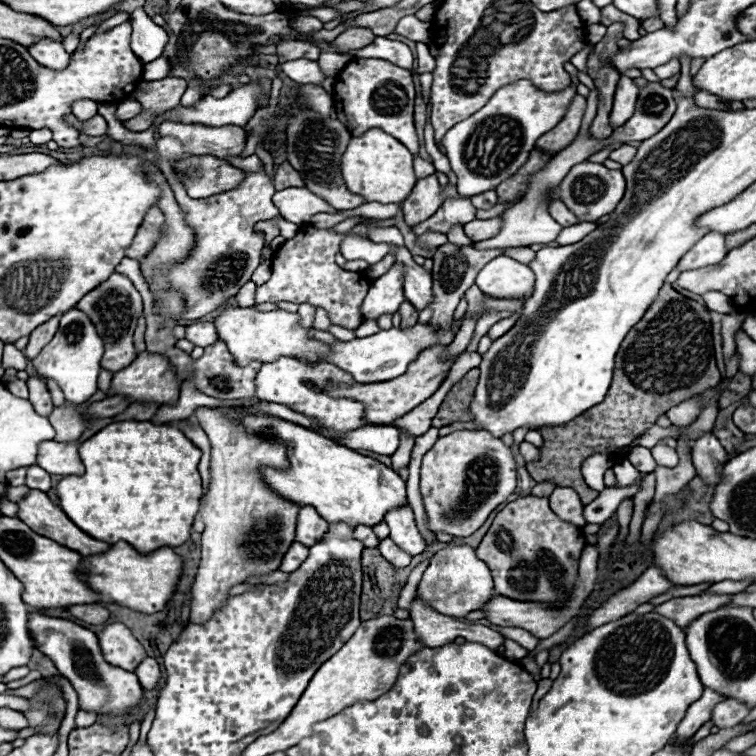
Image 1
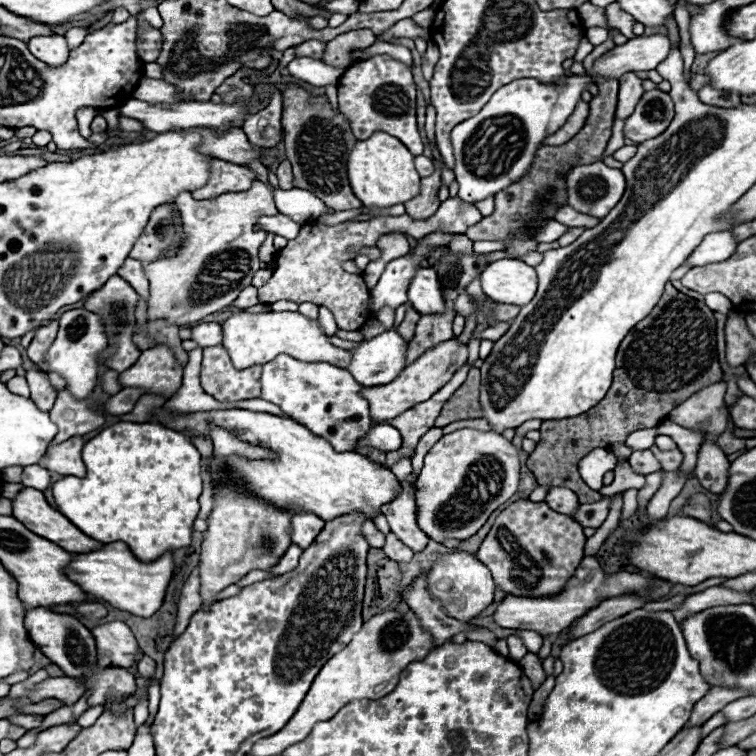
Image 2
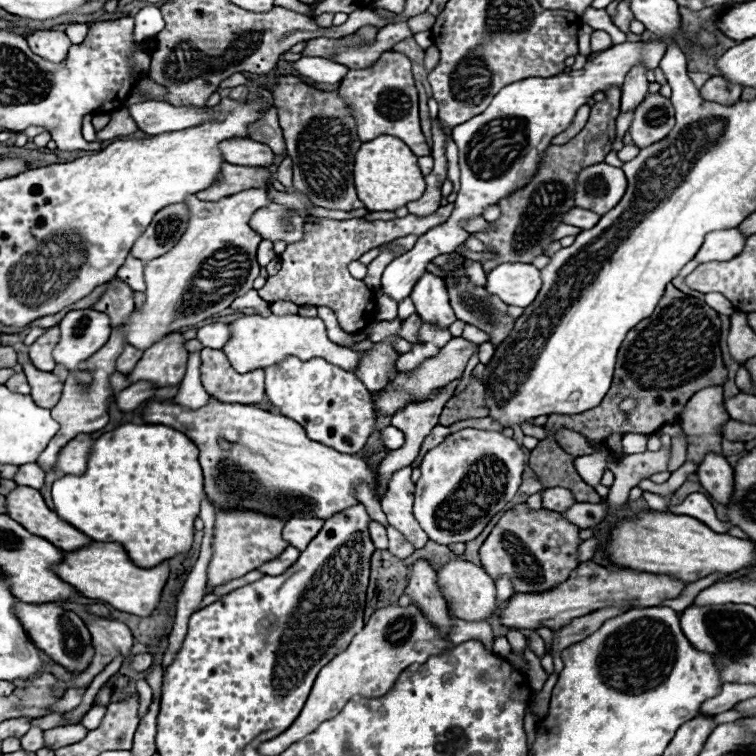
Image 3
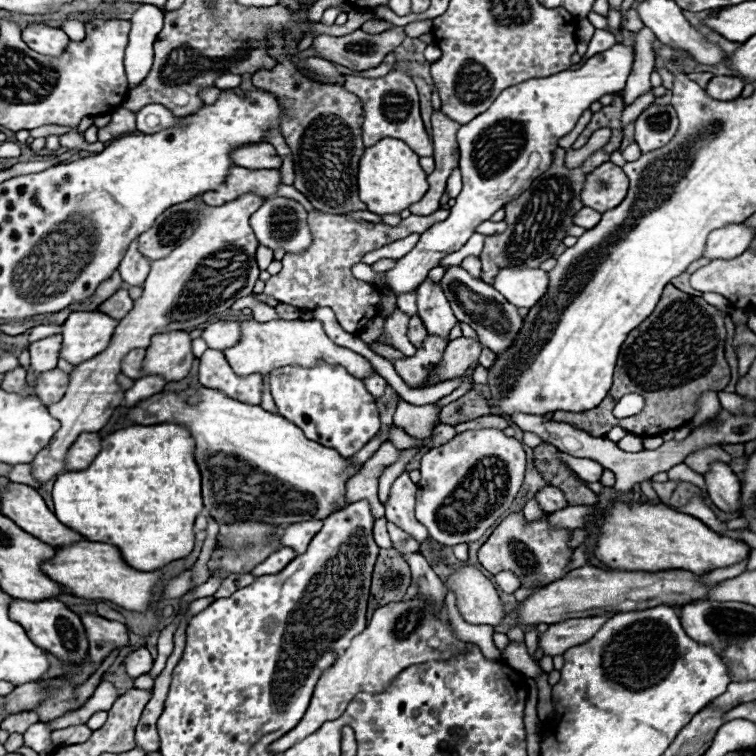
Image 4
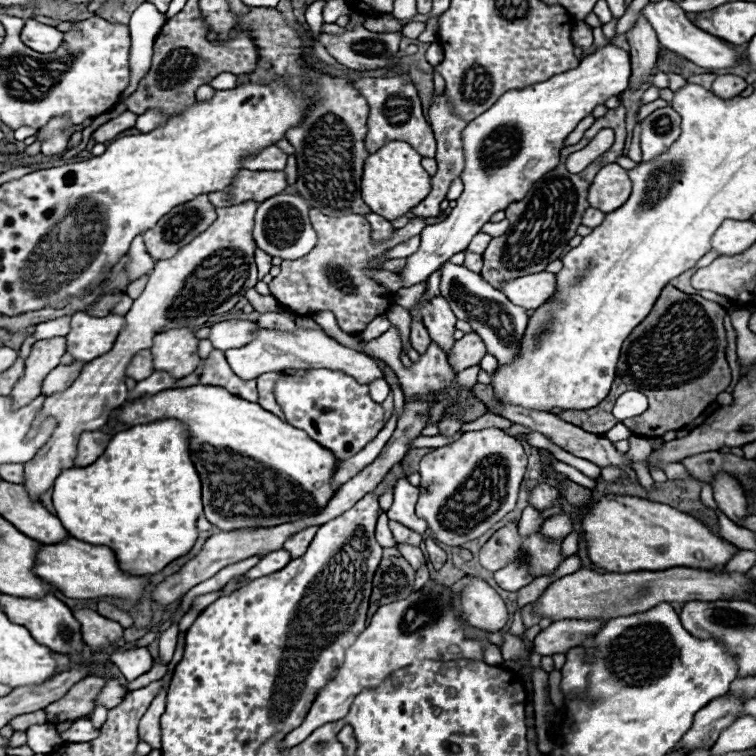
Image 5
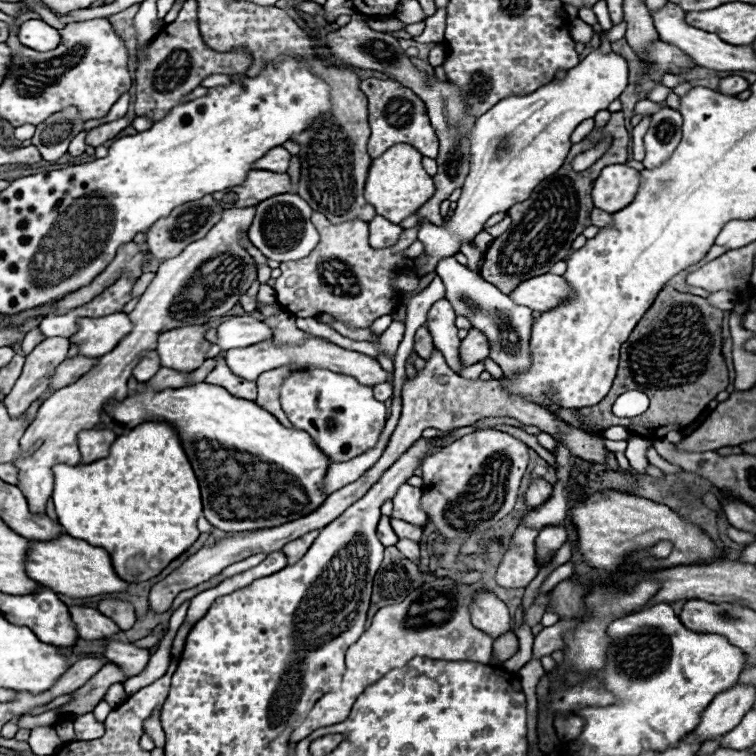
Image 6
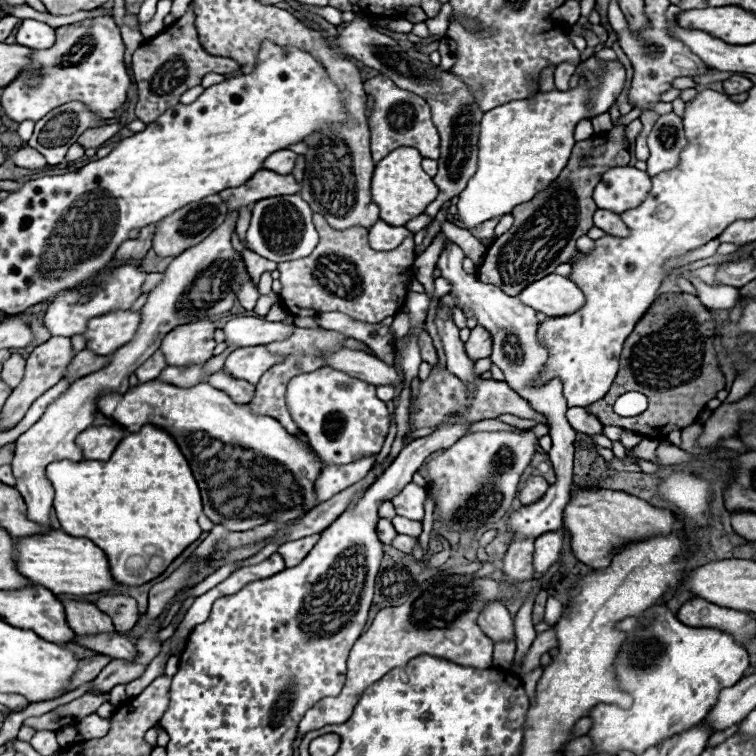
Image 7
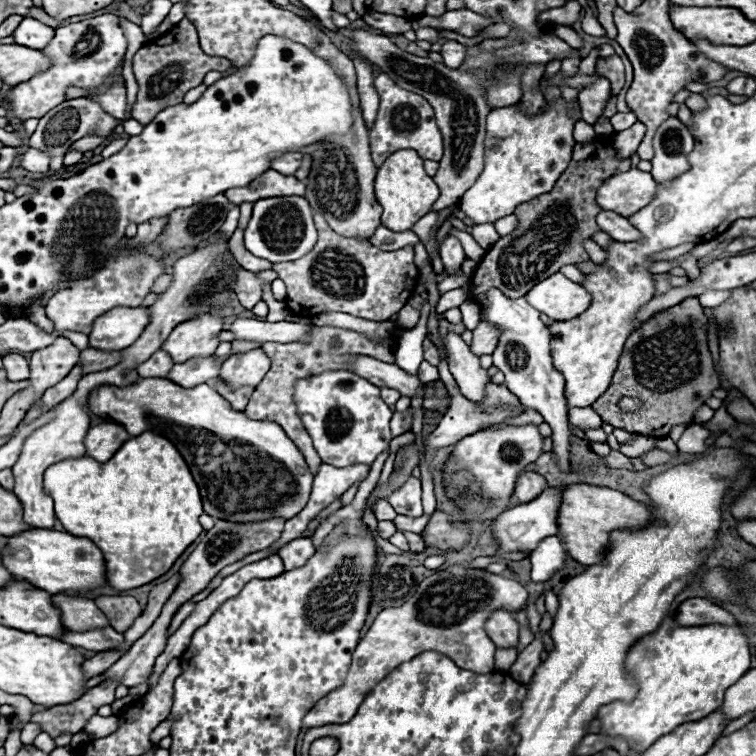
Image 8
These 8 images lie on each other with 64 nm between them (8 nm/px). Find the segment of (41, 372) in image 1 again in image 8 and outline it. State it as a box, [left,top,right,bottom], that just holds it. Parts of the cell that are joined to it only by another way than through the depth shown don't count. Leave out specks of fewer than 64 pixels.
[90,308,148,350]

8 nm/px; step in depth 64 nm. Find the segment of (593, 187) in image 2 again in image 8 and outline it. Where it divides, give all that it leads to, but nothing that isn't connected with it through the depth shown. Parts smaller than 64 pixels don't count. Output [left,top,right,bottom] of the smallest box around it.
[596,168,656,216]

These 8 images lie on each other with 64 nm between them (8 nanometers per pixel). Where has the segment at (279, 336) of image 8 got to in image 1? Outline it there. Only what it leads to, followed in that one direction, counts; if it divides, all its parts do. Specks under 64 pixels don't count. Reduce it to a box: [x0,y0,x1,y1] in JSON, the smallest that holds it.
[186,322,218,346]

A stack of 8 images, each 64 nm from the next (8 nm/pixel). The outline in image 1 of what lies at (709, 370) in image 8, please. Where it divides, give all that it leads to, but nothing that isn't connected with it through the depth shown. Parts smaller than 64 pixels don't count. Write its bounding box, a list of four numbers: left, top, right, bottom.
[526,284,722,504]

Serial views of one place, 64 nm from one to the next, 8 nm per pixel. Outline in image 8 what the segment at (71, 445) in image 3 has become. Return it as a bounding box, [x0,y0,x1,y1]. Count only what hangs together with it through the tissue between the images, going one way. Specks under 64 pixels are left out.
[84,424,130,462]

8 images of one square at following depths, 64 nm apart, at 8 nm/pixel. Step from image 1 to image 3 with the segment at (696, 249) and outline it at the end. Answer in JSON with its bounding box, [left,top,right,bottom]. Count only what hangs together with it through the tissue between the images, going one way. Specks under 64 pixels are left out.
[696,228,746,264]

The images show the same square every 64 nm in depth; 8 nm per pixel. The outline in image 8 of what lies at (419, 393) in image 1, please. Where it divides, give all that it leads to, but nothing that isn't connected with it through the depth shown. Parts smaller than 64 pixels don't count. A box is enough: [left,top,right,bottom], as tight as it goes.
[470,322,500,356]

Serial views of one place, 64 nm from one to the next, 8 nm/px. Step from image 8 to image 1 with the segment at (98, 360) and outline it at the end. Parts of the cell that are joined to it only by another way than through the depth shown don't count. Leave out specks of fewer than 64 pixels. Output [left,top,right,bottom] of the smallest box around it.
[28,376,52,416]

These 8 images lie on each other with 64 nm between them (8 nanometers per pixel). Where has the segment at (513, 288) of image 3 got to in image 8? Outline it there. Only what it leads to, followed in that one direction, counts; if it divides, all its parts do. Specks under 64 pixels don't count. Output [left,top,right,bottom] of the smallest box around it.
[524,274,592,320]

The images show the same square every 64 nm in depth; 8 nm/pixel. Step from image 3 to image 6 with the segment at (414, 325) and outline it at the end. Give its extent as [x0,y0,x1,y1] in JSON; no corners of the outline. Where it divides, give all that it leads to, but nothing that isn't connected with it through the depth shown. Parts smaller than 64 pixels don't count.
[414,326,434,358]

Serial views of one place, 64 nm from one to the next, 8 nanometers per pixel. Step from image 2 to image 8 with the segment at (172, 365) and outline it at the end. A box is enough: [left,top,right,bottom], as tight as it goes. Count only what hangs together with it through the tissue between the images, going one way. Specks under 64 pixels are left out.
[162,314,222,364]

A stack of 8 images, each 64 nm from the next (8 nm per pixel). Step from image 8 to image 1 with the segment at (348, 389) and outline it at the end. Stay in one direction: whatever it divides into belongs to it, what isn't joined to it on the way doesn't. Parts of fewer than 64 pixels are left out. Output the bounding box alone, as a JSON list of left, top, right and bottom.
[254,356,366,432]

